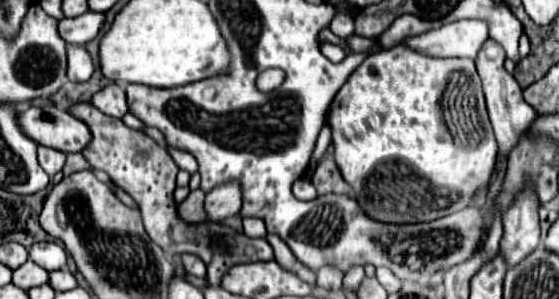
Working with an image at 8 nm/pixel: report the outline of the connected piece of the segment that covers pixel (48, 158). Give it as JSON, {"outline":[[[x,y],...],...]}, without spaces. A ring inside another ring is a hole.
{"outline":[[[38,147],[38,161],[40,161],[40,165],[42,165],[42,169],[50,175],[50,177],[54,177],[58,171],[62,171],[62,167],[64,167],[64,163],[66,163],[66,155],[64,153],[60,153],[60,151],[56,151],[56,149],[46,149],[46,147]]]}

